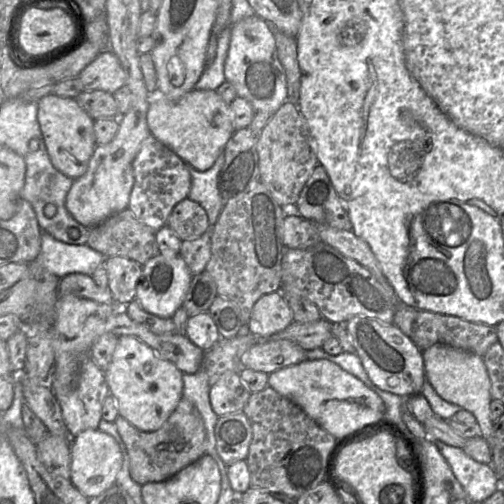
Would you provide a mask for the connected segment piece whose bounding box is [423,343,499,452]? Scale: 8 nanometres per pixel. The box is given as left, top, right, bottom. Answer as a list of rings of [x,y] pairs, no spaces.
[[[436,343],[423,351],[425,374],[436,392],[446,401],[461,406],[471,412],[481,428],[481,435],[487,441],[491,452],[493,448],[498,450],[498,442],[494,435],[493,424],[490,418],[491,381],[488,375],[483,357],[452,346]]]

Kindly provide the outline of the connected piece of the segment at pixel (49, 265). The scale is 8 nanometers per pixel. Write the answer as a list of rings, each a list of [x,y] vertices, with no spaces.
[[[41,231],[41,252],[35,261],[43,269],[62,278],[70,273],[92,276],[98,266],[105,264],[106,257],[87,244],[66,244]]]

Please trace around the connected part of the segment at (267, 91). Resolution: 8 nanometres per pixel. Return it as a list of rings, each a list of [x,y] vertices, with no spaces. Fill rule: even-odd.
[[[253,15],[232,26],[224,76],[234,87],[237,96],[247,100],[256,112],[275,113],[288,100],[285,73],[277,56],[274,28],[268,22]]]

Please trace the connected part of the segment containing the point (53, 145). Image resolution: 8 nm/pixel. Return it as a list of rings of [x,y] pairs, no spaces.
[[[49,94],[37,101],[37,119],[54,168],[76,180],[83,176],[96,148],[94,120],[73,98]]]

